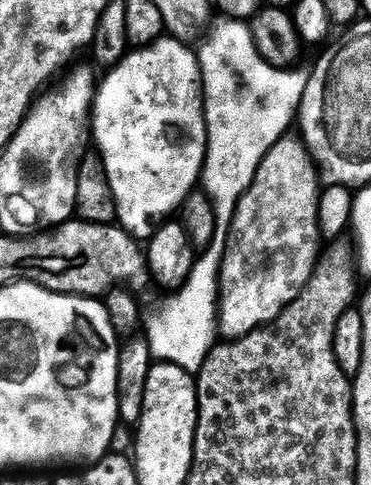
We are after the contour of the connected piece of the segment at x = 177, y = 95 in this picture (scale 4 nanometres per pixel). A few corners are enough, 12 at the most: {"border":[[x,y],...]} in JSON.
{"border":[[162,37],[100,80],[117,223],[152,239],[205,170],[201,62]]}

